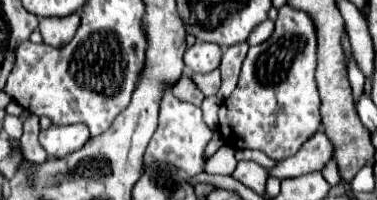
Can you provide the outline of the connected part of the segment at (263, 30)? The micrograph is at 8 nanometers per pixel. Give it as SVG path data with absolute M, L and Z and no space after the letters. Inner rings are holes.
M268 19L268 21L262 21L252 33L250 33L250 39L246 39L246 43L250 45L260 45L262 41L266 41L274 31L274 23Z

